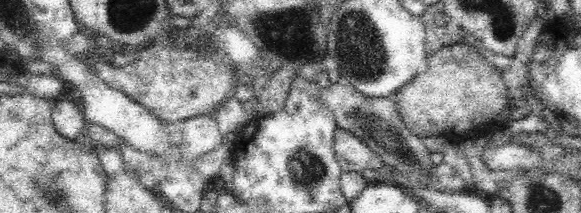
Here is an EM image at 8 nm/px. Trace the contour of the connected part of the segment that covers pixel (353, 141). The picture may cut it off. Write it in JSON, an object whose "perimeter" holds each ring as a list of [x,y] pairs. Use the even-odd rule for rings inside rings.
{"perimeter":[[[339,127],[334,130],[333,148],[342,172],[361,173],[365,169],[377,172],[385,166],[377,153],[363,144],[362,139]]]}

